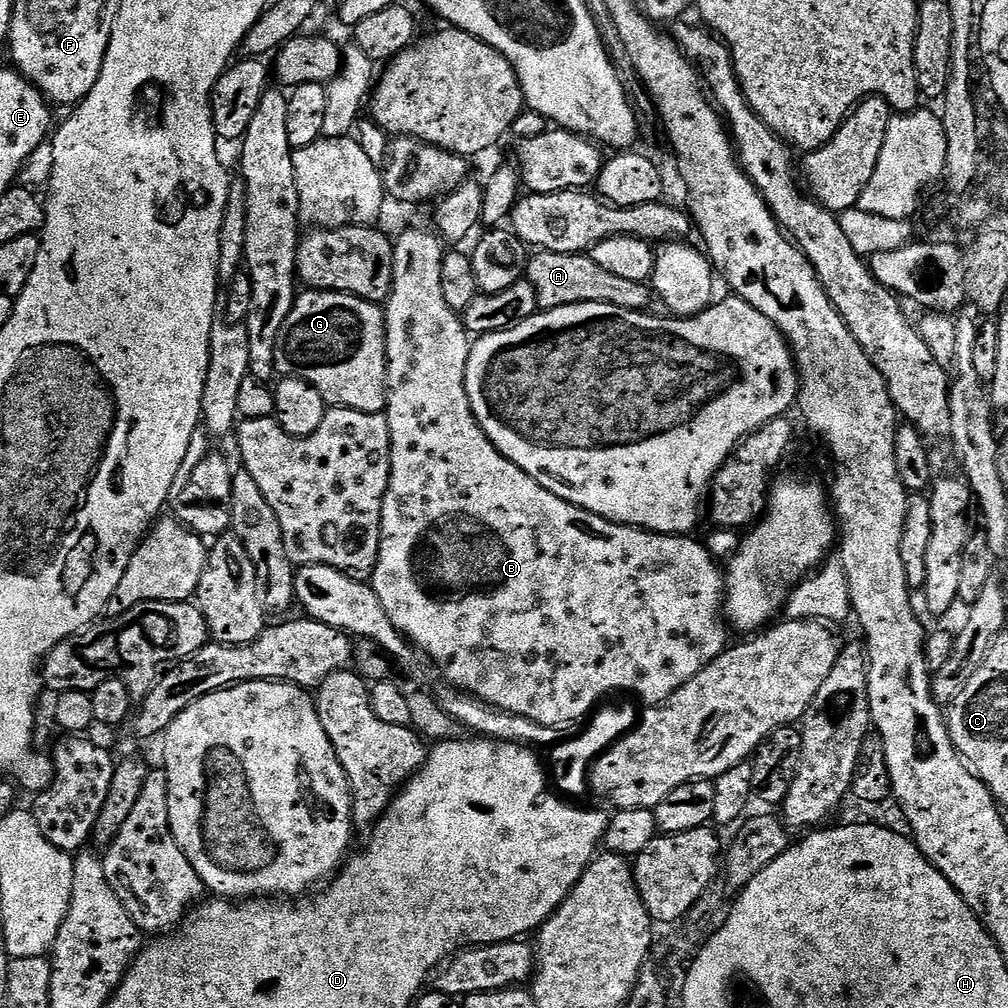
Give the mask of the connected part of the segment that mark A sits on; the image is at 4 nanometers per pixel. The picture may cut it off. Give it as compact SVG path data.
M536 250L527 257L526 279L533 284L537 302L541 309L557 308L578 302L598 302L613 304L619 308L644 310L649 307L650 288L647 283L640 283L630 278L618 277L592 260L591 255L571 252L558 254Z

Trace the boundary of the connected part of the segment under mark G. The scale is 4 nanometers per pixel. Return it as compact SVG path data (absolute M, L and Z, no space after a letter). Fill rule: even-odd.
M301 291L278 330L276 366L281 373L310 382L314 390L322 394L325 405L363 412L384 412L388 391L388 355L383 307L371 300L363 300L361 296L352 296L349 292Z

